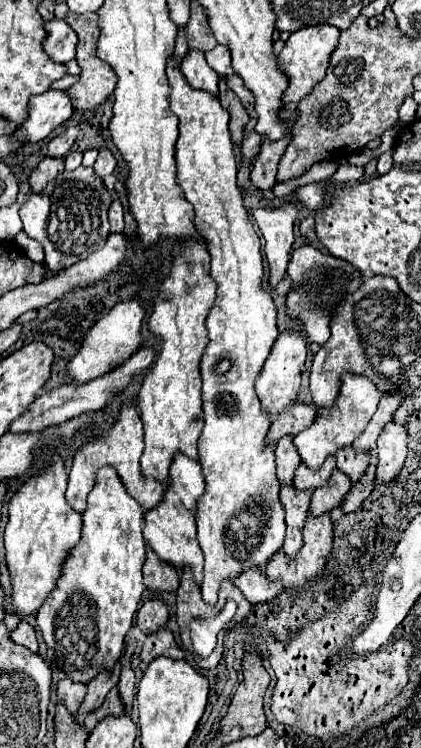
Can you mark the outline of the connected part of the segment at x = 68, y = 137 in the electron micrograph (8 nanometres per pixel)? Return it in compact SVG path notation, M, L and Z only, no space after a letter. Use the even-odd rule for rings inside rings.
M68 127L64 133L56 135L48 143L48 155L50 157L64 157L70 151L70 147L74 145L76 137L78 137L78 127Z

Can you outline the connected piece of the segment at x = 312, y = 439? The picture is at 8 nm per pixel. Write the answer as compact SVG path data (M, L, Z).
M342 373L340 393L338 393L334 405L332 407L318 407L314 423L310 427L306 427L304 431L300 431L298 437L294 439L294 445L300 449L302 461L310 469L316 471L328 455L334 455L340 447L352 445L352 441L366 429L366 423L376 413L380 397L382 397L382 393L376 389L376 385L368 377L354 375L354 373Z

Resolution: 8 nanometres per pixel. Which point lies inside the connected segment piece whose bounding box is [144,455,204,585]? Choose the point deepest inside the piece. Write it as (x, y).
(170, 529)

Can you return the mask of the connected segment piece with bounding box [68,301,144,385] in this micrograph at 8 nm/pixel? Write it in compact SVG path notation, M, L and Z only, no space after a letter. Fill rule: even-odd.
M136 301L118 303L104 317L100 317L98 323L86 333L80 351L68 363L72 383L74 385L88 383L88 381L92 381L92 379L96 379L100 375L106 375L108 371L116 369L124 361L128 361L136 353L136 349L140 345L142 319L144 319L144 305L136 303Z

